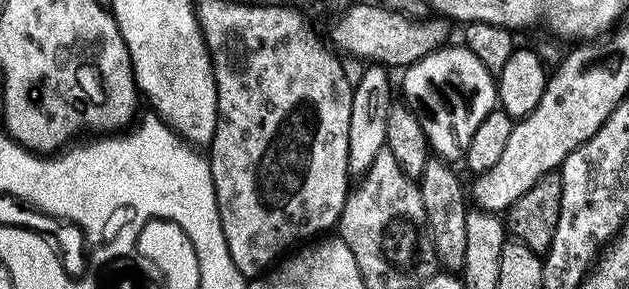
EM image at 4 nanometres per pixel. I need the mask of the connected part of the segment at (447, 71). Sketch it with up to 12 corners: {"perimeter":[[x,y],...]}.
{"perimeter":[[466,46],[405,69],[402,99],[438,159],[459,162],[497,108]]}

